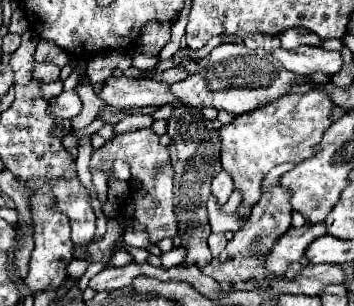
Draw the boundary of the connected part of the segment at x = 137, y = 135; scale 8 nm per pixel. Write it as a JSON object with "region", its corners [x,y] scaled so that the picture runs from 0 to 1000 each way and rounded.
{"region":[[[429,418],[333,438],[299,458],[288,484],[260,490],[254,549],[282,556],[282,536],[322,523],[350,523],[367,542],[367,595],[379,595],[379,614],[367,614],[350,667],[373,667],[373,719],[412,745],[429,797],[446,797],[458,778],[492,778],[503,765],[503,719],[492,693],[492,549],[480,536],[475,477],[452,471],[452,444]]]}

